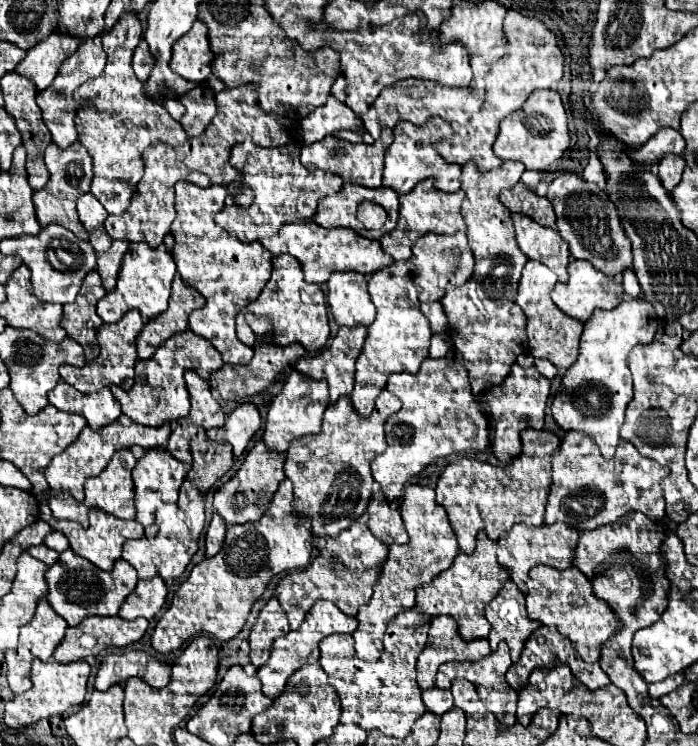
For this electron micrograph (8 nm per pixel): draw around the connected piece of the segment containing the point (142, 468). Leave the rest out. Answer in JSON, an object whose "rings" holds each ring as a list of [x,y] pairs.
{"rings":[[[149,449],[133,469],[133,485],[135,485],[135,521],[143,523],[145,535],[153,537],[157,533],[157,525],[153,519],[145,519],[143,509],[151,501],[145,501],[145,495],[155,495],[161,503],[177,503],[179,487],[189,471],[189,463],[181,463],[175,457],[169,457],[165,449]]]}

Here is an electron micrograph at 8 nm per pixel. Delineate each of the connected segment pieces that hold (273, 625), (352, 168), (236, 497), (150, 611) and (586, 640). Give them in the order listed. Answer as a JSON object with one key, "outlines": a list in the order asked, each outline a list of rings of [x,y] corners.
{"outlines":[[[[277,597],[269,599],[269,603],[261,609],[257,623],[251,629],[249,635],[249,645],[251,645],[251,663],[259,669],[267,663],[271,655],[271,643],[275,637],[285,635],[289,631],[289,621],[285,611],[281,609]]],[[[383,129],[381,139],[377,139],[373,145],[353,145],[349,141],[341,141],[335,137],[325,137],[323,141],[317,141],[313,145],[305,145],[301,149],[301,163],[307,169],[323,169],[339,175],[345,183],[359,183],[365,187],[379,187],[381,185],[381,175],[383,175],[383,157],[387,147],[393,143],[393,131]]],[[[257,441],[253,445],[241,469],[235,473],[235,477],[229,483],[225,483],[215,493],[215,499],[213,499],[215,511],[225,519],[227,525],[243,525],[247,521],[257,521],[265,515],[279,483],[285,479],[283,461],[285,461],[285,453],[277,453],[275,449],[269,449],[263,441]]],[[[151,577],[147,581],[139,581],[137,589],[125,599],[119,609],[119,615],[125,619],[153,619],[157,611],[165,605],[167,587],[161,577]]],[[[537,565],[529,571],[527,587],[529,593],[525,599],[529,617],[541,625],[555,625],[563,637],[571,639],[583,661],[597,663],[601,657],[601,641],[607,641],[607,637],[617,631],[617,615],[605,605],[605,601],[593,597],[593,589],[585,575],[573,567],[557,571],[547,565]]]]}

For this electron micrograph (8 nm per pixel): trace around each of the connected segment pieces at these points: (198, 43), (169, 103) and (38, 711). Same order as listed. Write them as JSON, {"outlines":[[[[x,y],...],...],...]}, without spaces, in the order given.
{"outlines":[[[[195,21],[189,33],[179,37],[179,41],[173,45],[171,69],[187,81],[203,83],[211,73],[211,61],[213,51],[209,49],[207,29],[201,25],[201,21]]],[[[167,99],[167,101],[163,103],[163,106],[176,121],[180,121],[185,113],[184,106],[176,100]]],[[[33,661],[31,663],[31,681],[33,687],[17,695],[13,701],[5,703],[5,725],[9,729],[21,729],[27,725],[37,723],[39,719],[53,717],[53,715],[63,715],[69,707],[81,705],[87,693],[87,677],[89,677],[89,663],[87,661],[73,661],[73,663],[43,663],[43,661]]]]}

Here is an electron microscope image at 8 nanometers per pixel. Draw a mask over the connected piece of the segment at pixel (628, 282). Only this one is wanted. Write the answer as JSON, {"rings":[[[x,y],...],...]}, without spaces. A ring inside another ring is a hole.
{"rings":[[[629,269],[629,273],[623,275],[623,291],[625,291],[627,297],[635,297],[635,299],[639,299],[641,285],[639,285],[639,281],[637,281],[637,277],[635,277],[635,273],[633,273],[631,269]]]}

